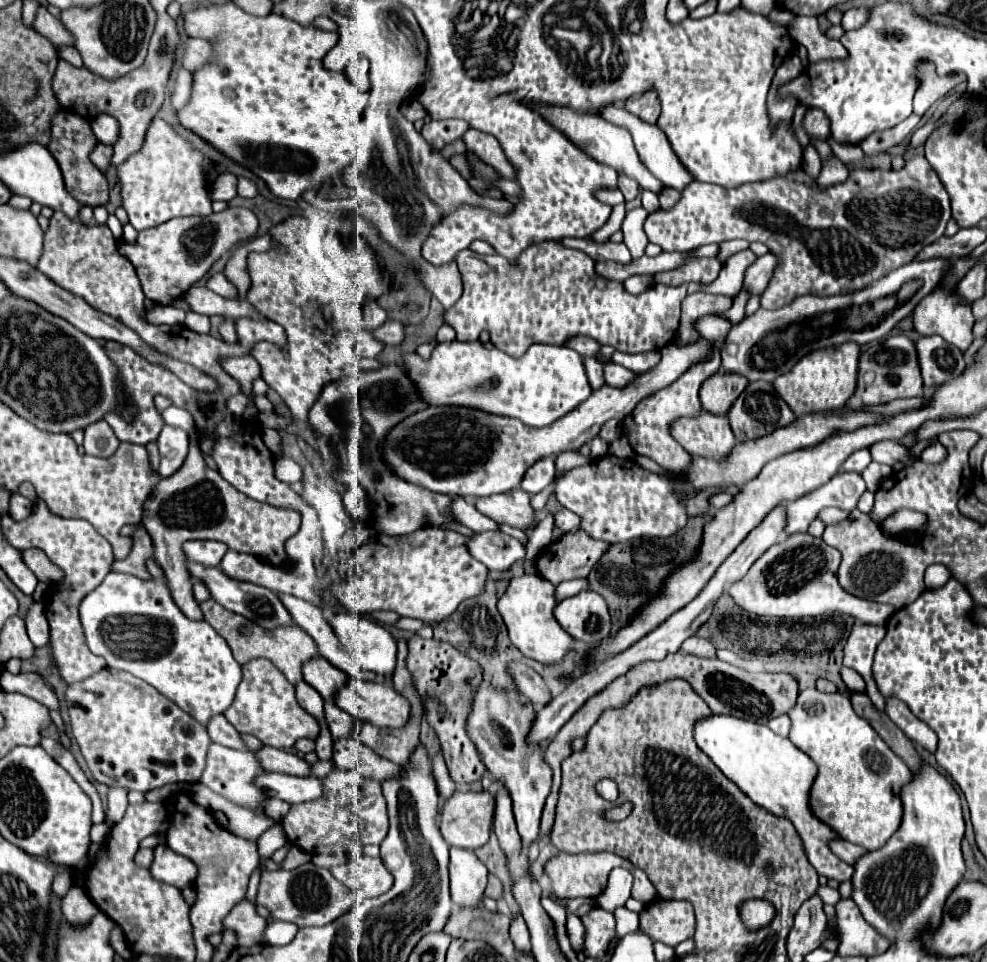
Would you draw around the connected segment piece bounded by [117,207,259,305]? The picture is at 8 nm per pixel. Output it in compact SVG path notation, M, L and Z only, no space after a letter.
M227 207L225 211L207 217L175 217L159 227L141 231L135 245L125 241L117 241L117 245L119 253L133 263L145 297L159 305L167 305L169 299L181 297L195 281L199 281L223 253L239 241L253 239L257 229L259 223L253 211L245 207Z

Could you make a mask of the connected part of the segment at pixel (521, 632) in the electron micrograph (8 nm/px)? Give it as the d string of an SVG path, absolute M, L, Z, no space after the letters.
M521 575L513 577L507 591L499 597L499 613L507 625L509 639L513 645L529 659L535 659L543 665L557 665L565 659L565 655L571 651L573 637L557 623L553 615L555 601L555 585L545 581L541 575Z

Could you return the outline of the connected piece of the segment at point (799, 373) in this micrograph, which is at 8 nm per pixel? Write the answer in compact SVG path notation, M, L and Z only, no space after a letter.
M849 341L843 345L817 349L805 355L789 373L779 375L773 381L773 387L781 395L781 399L787 401L791 411L797 417L801 417L801 415L821 413L829 409L841 409L857 389L855 387L857 371L859 371L859 345Z

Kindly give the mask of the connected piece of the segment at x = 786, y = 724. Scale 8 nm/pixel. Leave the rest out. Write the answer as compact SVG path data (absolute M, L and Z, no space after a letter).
M781 715L781 717L777 717L777 719L771 719L771 721L769 721L769 727L771 727L777 735L787 737L787 735L789 735L789 729L791 729L791 719L789 719L787 715Z

